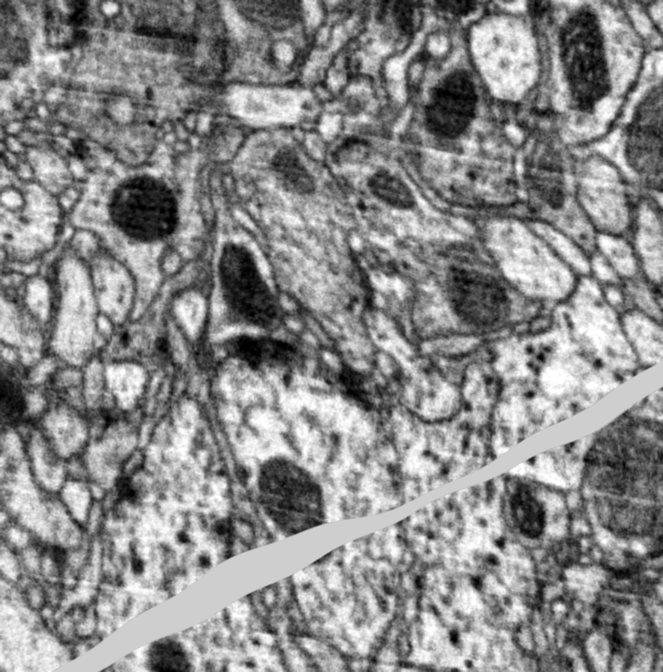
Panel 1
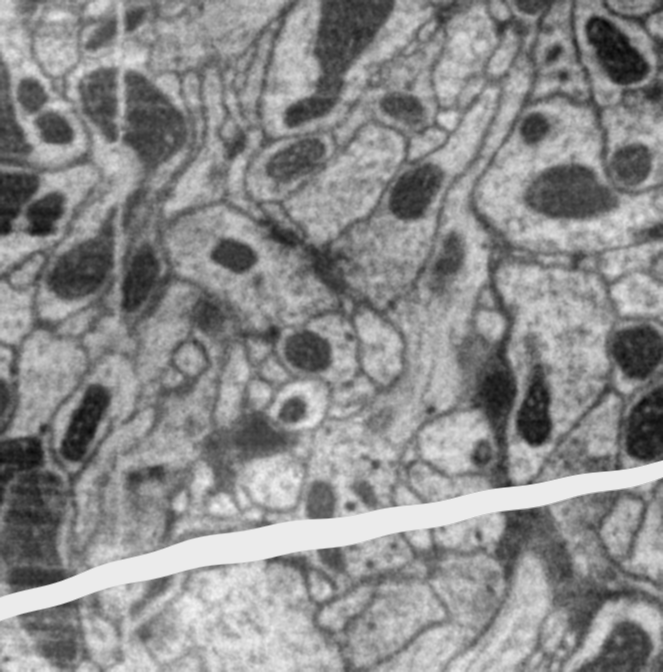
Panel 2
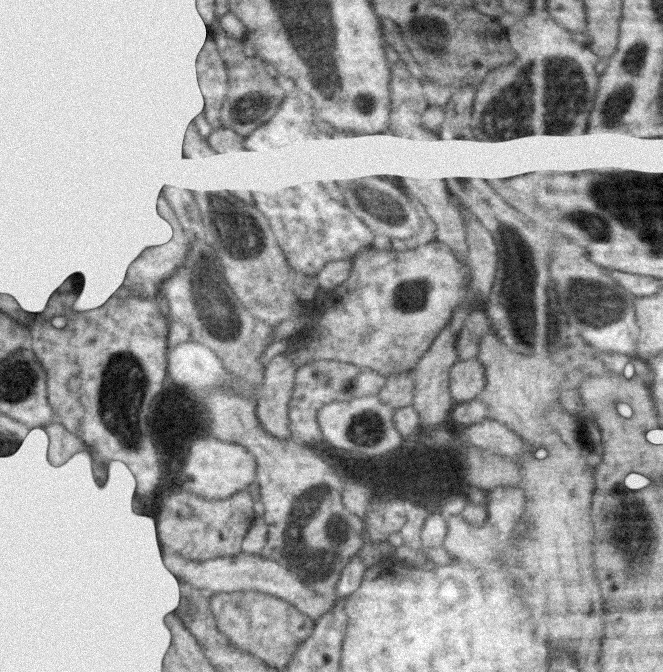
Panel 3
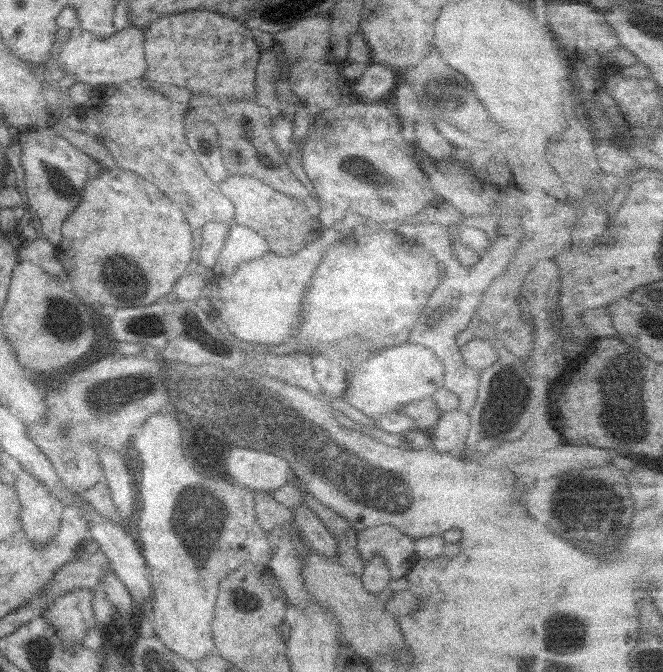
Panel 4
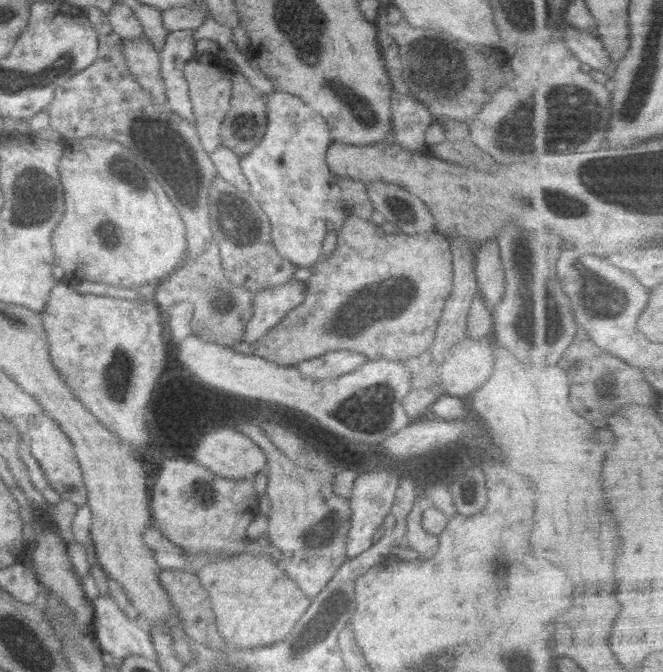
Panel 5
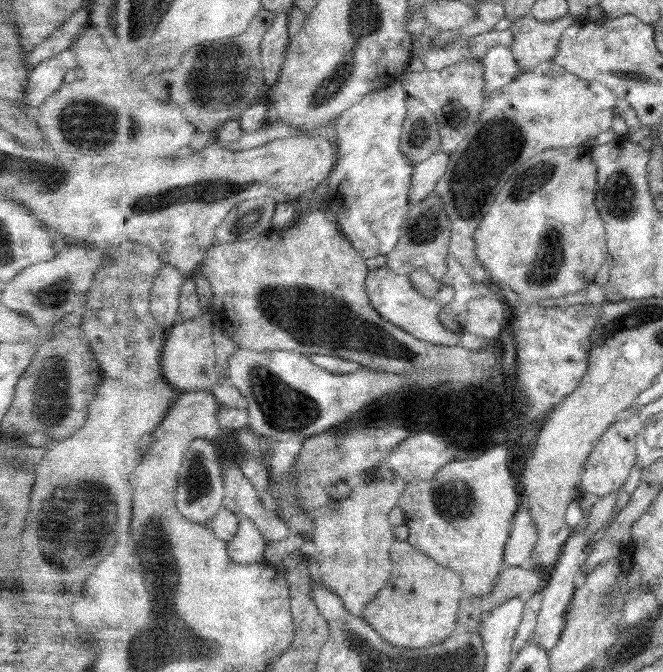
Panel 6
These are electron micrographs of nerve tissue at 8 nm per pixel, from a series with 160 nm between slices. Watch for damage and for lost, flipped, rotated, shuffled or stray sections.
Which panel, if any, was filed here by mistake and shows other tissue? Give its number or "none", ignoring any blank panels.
1

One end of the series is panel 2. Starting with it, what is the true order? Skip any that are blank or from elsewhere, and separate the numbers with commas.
2, 3, 5, 6, 4

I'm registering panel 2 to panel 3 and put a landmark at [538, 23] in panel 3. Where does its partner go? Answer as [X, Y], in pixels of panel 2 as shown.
[121, 35]

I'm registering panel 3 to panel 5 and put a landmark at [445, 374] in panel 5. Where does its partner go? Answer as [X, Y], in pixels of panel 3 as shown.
[446, 383]

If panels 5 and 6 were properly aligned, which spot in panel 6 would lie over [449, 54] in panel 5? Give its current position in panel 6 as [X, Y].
[213, 54]

